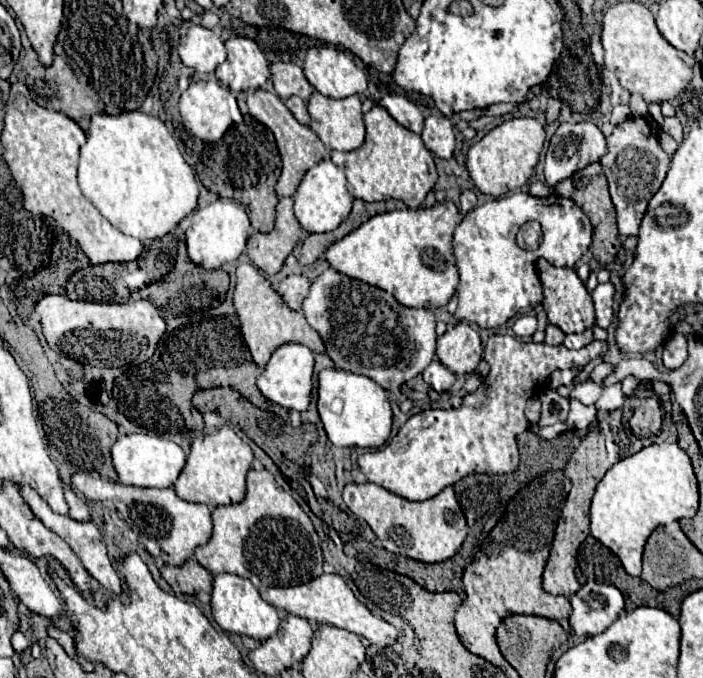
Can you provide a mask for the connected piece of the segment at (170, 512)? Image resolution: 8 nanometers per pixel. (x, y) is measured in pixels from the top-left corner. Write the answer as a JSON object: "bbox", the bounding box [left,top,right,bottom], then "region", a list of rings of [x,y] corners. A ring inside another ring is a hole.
{"bbox":[72,472,212,566],"region":[[[78,472],[72,476],[72,486],[80,490],[88,500],[112,500],[120,518],[132,526],[138,534],[144,548],[154,556],[162,558],[166,564],[180,566],[188,558],[194,556],[194,548],[208,542],[212,534],[212,520],[210,508],[206,504],[192,504],[174,494],[172,488],[158,490],[158,488],[138,488],[126,486],[120,482],[102,480],[96,472]]]}

